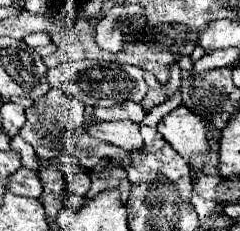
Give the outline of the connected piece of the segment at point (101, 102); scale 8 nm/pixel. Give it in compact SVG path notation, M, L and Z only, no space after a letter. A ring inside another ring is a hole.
M67 61L57 67L47 69L45 79L51 87L65 91L67 95L79 99L89 107L113 107L123 101L141 101L147 93L147 83L143 79L143 69L135 65L119 65L107 61Z

